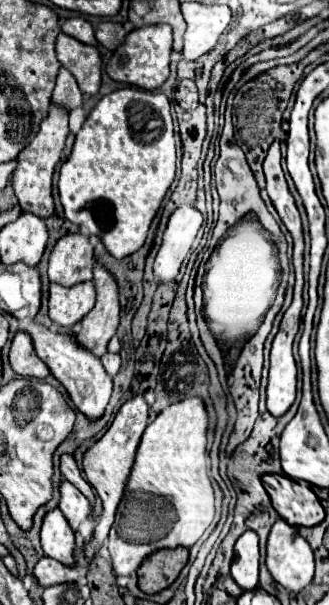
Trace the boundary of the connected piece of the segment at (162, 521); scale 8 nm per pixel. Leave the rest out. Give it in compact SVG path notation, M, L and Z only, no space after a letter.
M183 399L163 409L157 419L145 429L143 439L137 449L137 459L129 475L123 499L117 507L117 515L109 533L109 553L113 561L115 575L131 575L139 569L151 551L159 549L189 549L211 525L213 507L213 487L209 481L209 461L207 461L207 411L201 399Z

